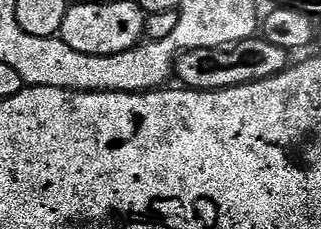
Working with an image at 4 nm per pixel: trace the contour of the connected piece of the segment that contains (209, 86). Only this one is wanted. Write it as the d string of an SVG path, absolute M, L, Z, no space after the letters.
M254 38L228 44L225 48L200 48L182 52L177 58L175 76L184 87L195 92L214 92L224 88L243 86L251 82L277 76L291 63L291 52L282 46L272 45L264 38Z

